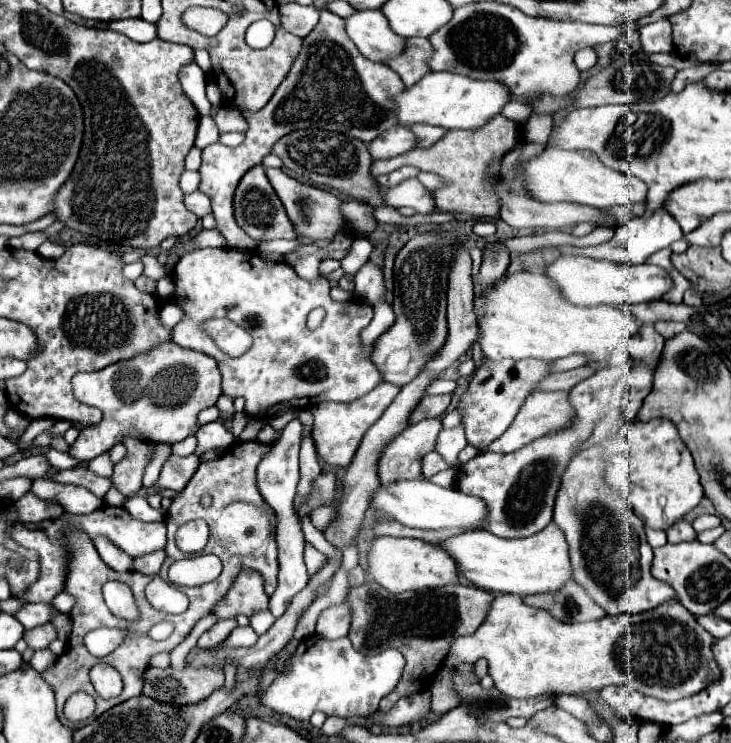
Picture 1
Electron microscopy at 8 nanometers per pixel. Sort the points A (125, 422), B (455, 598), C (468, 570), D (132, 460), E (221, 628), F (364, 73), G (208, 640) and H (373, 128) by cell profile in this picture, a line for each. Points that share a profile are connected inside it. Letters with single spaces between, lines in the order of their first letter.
A
B
C
D
E G
F H

